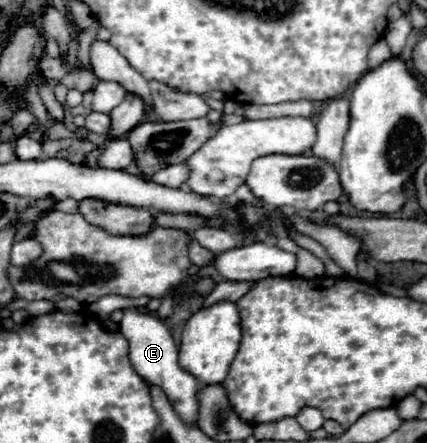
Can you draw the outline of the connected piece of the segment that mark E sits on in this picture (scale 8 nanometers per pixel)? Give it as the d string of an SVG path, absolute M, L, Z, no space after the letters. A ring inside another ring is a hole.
M122 309L124 319L120 323L120 333L128 339L130 343L130 361L132 367L136 369L136 373L150 381L152 385L162 387L162 391L166 393L168 401L172 403L172 407L176 407L178 417L188 425L194 427L198 421L198 391L200 391L200 383L186 373L184 369L180 369L178 365L178 347L168 331L168 327L162 323L162 319L152 317L148 313L138 313L136 309Z

